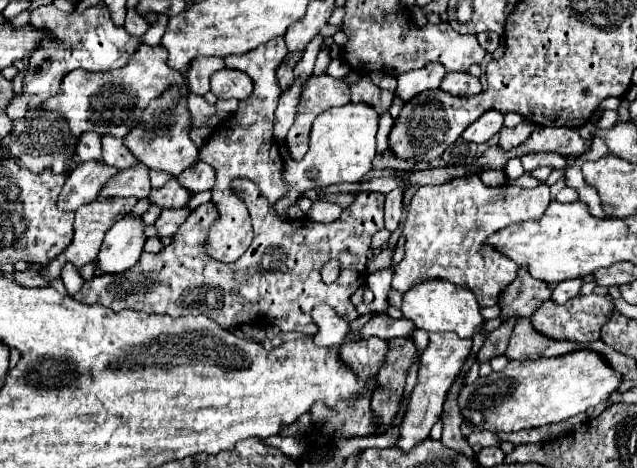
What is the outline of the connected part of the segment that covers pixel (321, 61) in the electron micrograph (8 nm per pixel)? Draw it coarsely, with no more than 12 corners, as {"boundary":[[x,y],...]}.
{"boundary":[[323,46],[318,53],[313,74],[326,73],[331,61],[329,49]]}

